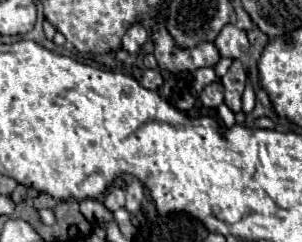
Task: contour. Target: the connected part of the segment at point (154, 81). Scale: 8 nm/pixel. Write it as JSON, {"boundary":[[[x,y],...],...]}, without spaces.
{"boundary":[[[147,69],[147,71],[143,73],[143,77],[141,77],[141,85],[147,87],[147,89],[157,91],[157,89],[163,85],[163,77],[161,77],[161,73],[155,71],[155,69]]]}

